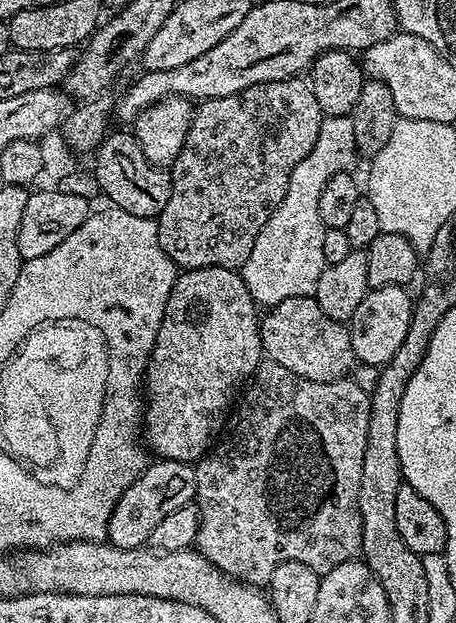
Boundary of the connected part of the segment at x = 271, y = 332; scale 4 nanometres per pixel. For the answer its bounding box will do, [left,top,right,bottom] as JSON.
[261,296,355,382]

